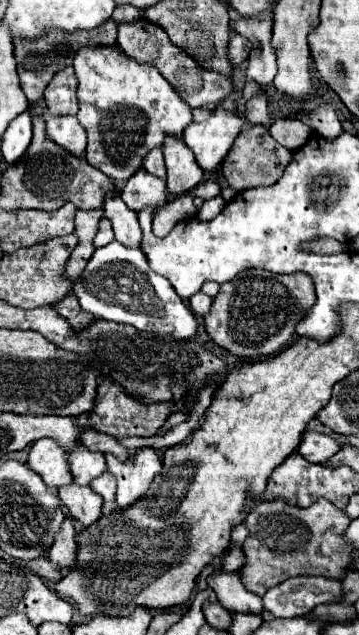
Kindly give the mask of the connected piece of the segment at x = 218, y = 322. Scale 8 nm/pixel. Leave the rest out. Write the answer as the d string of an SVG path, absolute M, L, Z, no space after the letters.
M263 269L241 271L237 279L221 285L217 299L205 319L209 337L231 355L251 361L261 361L283 351L295 335L295 327L315 305L315 287L307 273L277 275Z

